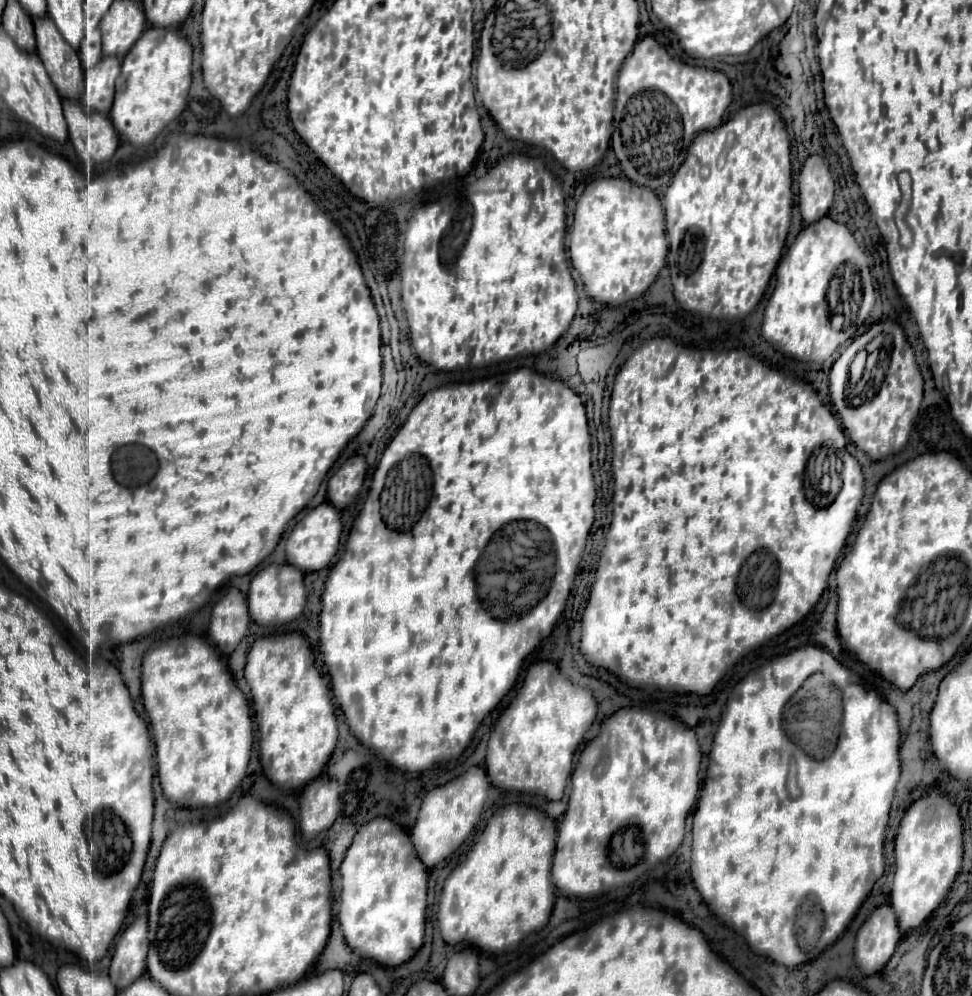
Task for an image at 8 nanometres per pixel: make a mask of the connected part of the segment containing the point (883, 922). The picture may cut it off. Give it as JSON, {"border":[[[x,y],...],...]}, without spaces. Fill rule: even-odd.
{"border":[[[891,906],[877,908],[861,926],[855,942],[855,964],[865,976],[881,972],[891,960],[901,932]]]}

